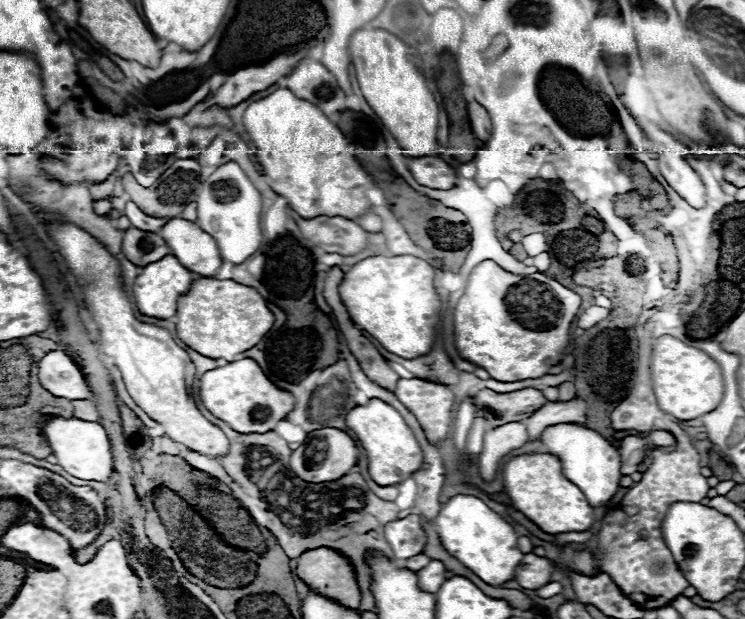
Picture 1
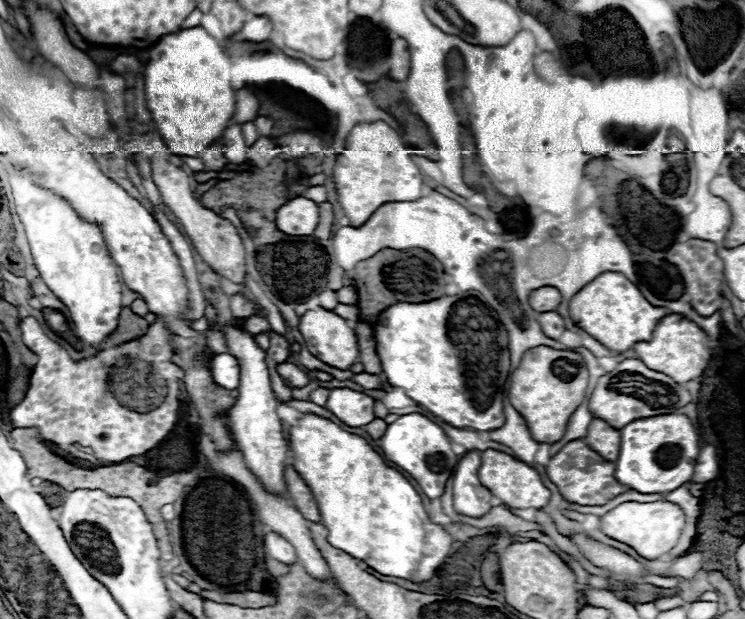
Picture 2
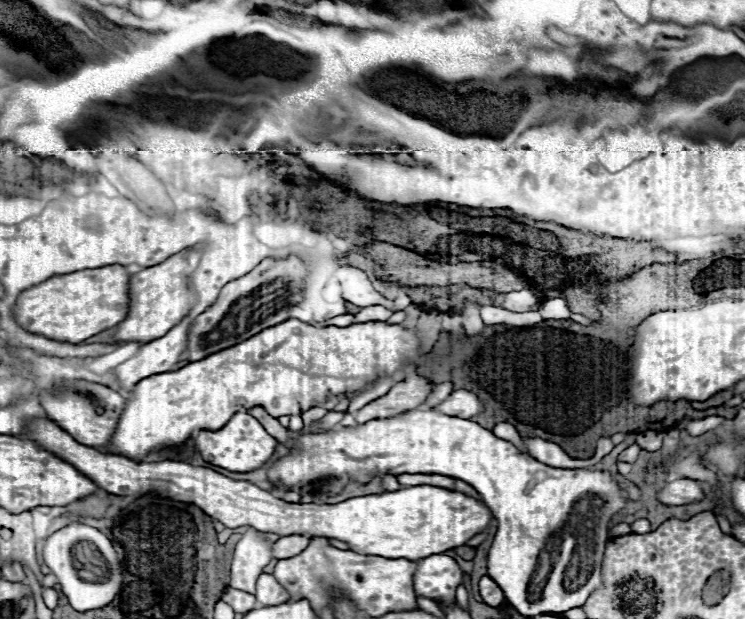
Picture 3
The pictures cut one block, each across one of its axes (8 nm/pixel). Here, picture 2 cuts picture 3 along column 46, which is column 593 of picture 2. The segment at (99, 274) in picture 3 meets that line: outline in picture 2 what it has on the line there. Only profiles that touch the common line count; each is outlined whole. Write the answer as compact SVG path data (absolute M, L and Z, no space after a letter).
M604 272L596 276L580 292L576 292L576 296L572 296L570 300L570 318L576 322L576 326L580 326L600 344L616 352L624 352L632 348L636 340L650 340L652 328L658 324L658 320L662 320L668 314L670 312L666 308L652 306L642 296L638 286L634 286L620 272Z

